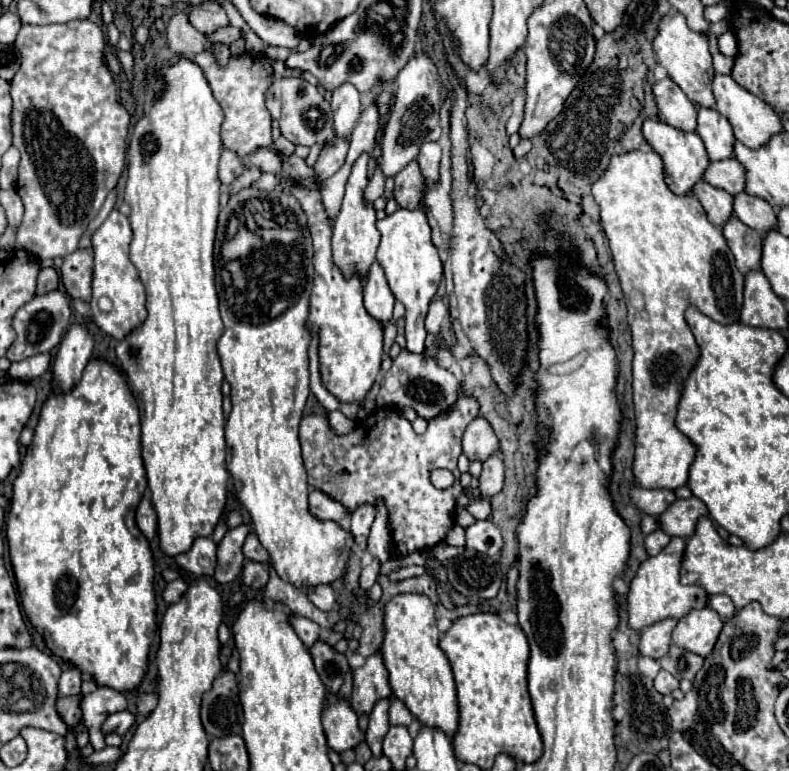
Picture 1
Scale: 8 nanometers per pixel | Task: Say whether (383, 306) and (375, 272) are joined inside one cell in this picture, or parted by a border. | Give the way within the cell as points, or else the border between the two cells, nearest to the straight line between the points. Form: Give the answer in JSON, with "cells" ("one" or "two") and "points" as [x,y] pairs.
{"cells":"one","points":[[380,285]]}

